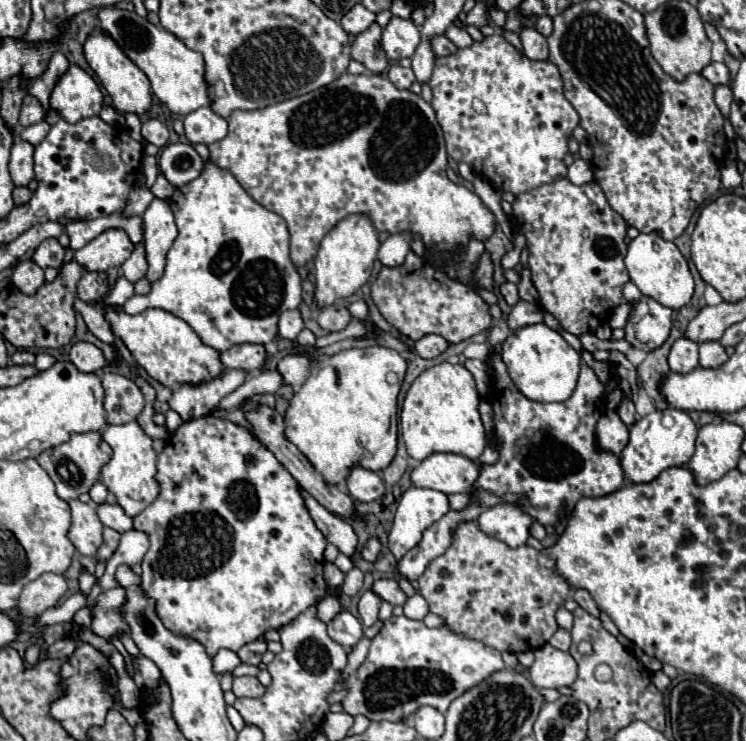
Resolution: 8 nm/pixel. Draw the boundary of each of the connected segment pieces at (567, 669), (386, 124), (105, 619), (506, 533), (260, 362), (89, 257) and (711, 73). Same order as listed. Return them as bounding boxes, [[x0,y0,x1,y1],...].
[[530,645,576,687],[208,75,494,267],[90,587,130,641],[476,501,534,547],[220,343,266,371],[74,229,134,273],[702,63,730,85]]

